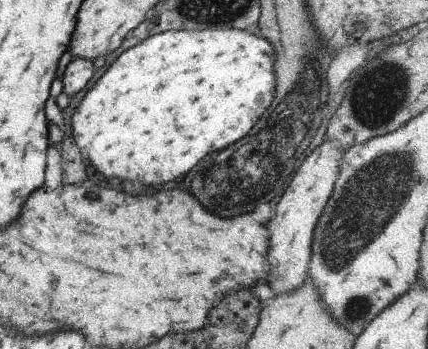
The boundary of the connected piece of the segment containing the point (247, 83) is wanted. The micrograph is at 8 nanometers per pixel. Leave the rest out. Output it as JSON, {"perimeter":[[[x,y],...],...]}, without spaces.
{"perimeter":[[[204,28],[204,30],[169,30],[168,32],[162,32],[162,34],[155,34],[122,52],[92,82],[92,88],[84,94],[84,98],[80,100],[80,104],[76,106],[76,110],[74,110],[74,114],[70,118],[68,137],[78,150],[84,149],[90,166],[94,167],[105,178],[120,178],[120,180],[130,180],[130,182],[142,182],[142,184],[148,184],[148,186],[170,182],[170,180],[190,172],[206,154],[222,150],[222,148],[234,144],[234,142],[250,132],[252,125],[260,118],[262,112],[268,108],[268,104],[272,102],[274,94],[273,66],[274,50],[272,50],[272,46],[264,40],[264,37],[256,37],[247,30]]]}

